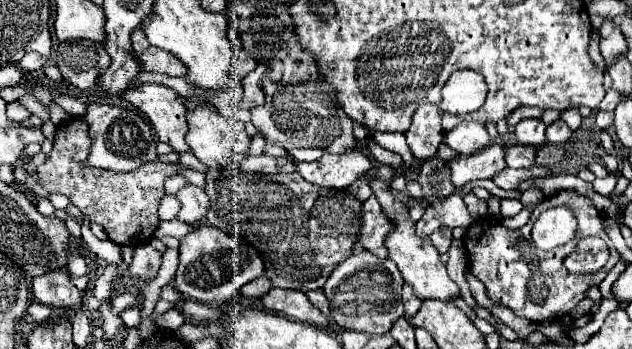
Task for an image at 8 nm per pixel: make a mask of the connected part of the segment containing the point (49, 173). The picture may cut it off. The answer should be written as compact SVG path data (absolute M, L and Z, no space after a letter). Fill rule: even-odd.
M70 118L58 126L56 142L52 152L46 156L46 162L38 166L38 178L46 192L64 194L70 202L80 208L80 212L90 220L100 224L108 238L118 246L142 246L148 244L158 228L158 202L164 196L164 180L178 174L186 166L162 164L158 160L146 162L136 170L136 174L114 174L108 170L78 170L78 162L90 154L90 136L88 126L82 118Z

